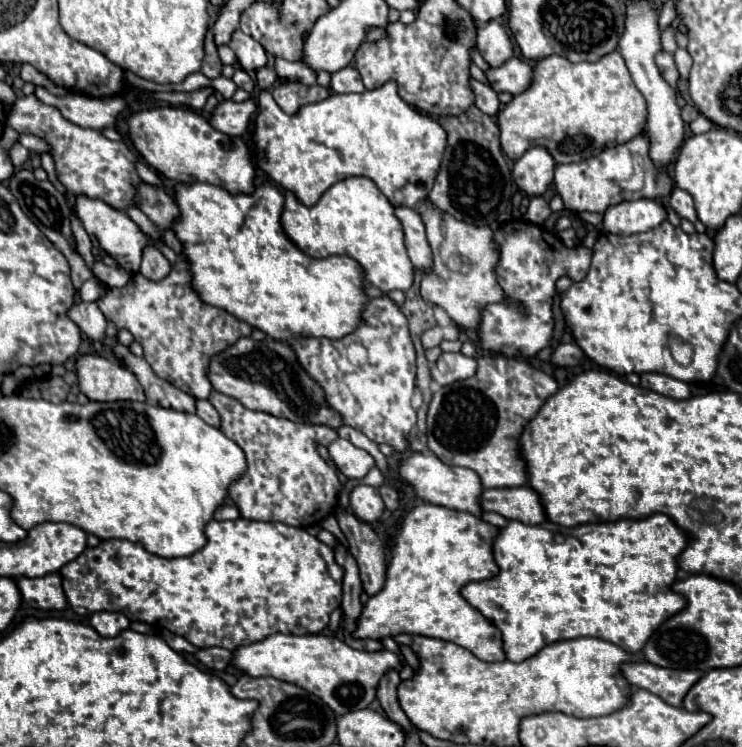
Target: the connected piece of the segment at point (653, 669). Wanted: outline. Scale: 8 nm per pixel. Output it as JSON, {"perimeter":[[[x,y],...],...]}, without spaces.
{"perimeter":[[[625,662],[621,672],[631,686],[649,690],[671,706],[681,706],[687,690],[703,676],[701,670],[671,670],[651,662]]]}

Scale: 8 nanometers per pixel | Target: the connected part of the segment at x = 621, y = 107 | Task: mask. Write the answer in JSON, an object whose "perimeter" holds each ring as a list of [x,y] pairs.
{"perimeter":[[[611,52],[603,56],[599,62],[581,62],[573,64],[561,56],[549,56],[539,60],[533,66],[533,80],[531,86],[513,96],[509,104],[505,104],[499,114],[497,114],[497,124],[499,124],[499,142],[503,152],[515,160],[523,156],[523,152],[531,146],[545,146],[553,160],[557,164],[571,164],[571,162],[581,162],[587,156],[597,156],[603,152],[603,148],[623,144],[631,140],[631,136],[637,136],[643,132],[647,120],[647,106],[643,94],[635,88],[631,74],[625,66],[625,60],[619,52]]]}

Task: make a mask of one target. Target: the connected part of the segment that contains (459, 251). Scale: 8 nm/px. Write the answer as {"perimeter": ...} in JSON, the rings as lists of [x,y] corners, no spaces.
{"perimeter":[[[427,198],[417,208],[425,230],[427,242],[433,252],[431,270],[421,270],[421,296],[433,306],[441,306],[453,322],[461,328],[477,328],[481,308],[493,302],[505,302],[503,288],[497,286],[495,264],[497,248],[493,230],[489,226],[475,226],[453,218],[451,214],[435,208]]]}

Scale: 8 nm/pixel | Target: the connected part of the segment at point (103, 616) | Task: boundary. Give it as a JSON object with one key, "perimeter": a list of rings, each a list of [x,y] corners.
{"perimeter":[[[95,612],[89,622],[101,636],[117,636],[121,630],[129,628],[129,620],[121,612]]]}

